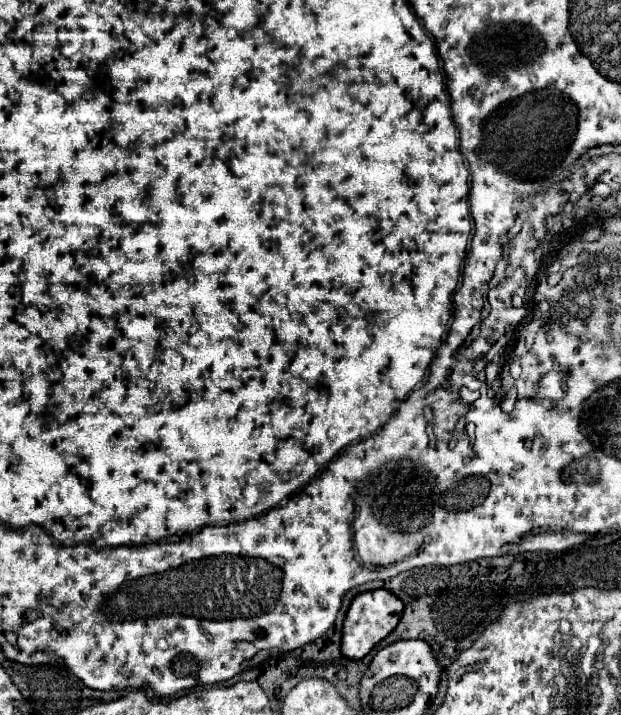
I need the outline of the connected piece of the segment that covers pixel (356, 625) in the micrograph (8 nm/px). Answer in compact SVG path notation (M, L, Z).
M372 590L372 592L362 592L358 594L352 604L350 610L346 614L344 620L344 628L342 628L342 652L348 658L364 658L380 640L384 640L400 622L404 604L402 600L392 594L390 590Z

